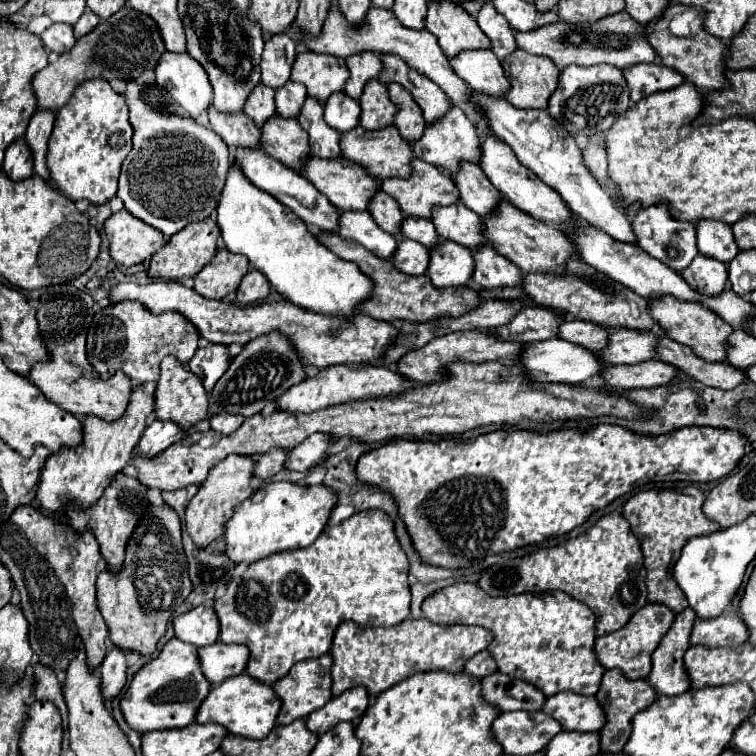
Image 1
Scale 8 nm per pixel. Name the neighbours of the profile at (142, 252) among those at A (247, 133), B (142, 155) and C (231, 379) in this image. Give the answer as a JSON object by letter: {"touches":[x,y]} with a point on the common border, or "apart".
{"A":"apart","B":{"touches":[145,222]},"C":"apart"}

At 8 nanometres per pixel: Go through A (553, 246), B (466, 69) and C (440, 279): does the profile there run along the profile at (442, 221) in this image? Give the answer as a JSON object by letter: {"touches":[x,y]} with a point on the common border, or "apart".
{"A":{"touches":[484,232]},"B":"apart","C":{"touches":[458,243]}}

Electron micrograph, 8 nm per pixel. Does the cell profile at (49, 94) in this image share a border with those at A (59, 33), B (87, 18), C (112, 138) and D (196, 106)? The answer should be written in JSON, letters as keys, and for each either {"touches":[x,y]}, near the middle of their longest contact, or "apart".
{"A":{"touches":[70,49]},"B":{"touches":[90,31]},"C":{"touches":[78,85]},"D":{"touches":[159,60]}}

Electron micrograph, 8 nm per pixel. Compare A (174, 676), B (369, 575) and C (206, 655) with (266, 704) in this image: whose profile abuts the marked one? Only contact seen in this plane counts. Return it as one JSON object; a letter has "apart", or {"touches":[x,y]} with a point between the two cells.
{"A":{"touches":[201,703]},"B":{"touches":[256,679]},"C":{"touches":[226,679]}}

